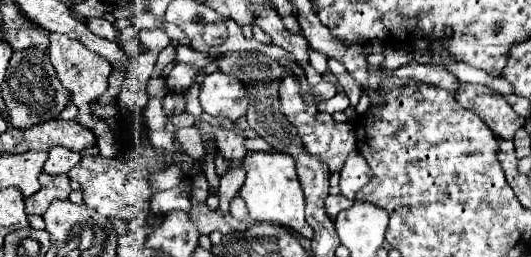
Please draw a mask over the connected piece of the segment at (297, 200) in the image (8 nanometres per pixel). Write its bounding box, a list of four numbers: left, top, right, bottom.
[239,152,313,240]

